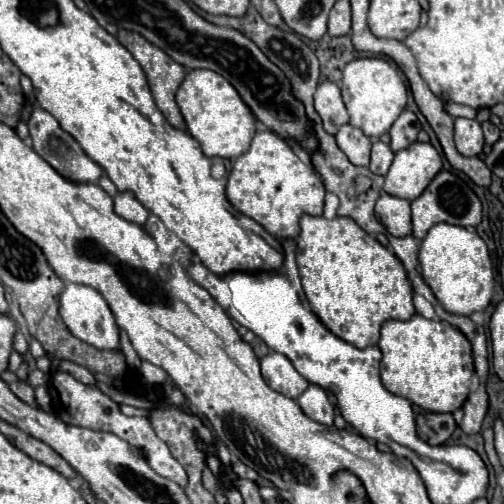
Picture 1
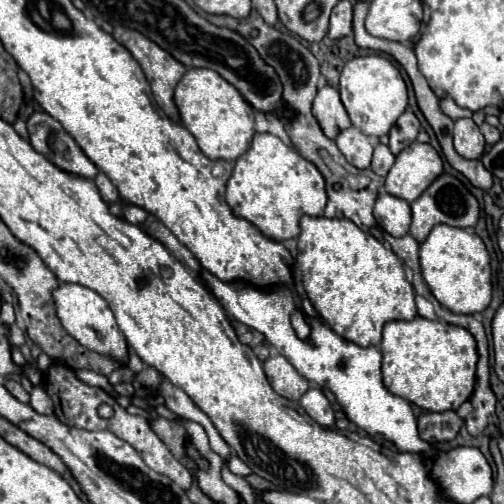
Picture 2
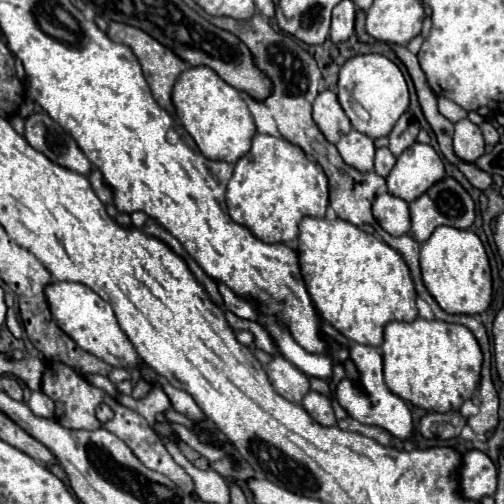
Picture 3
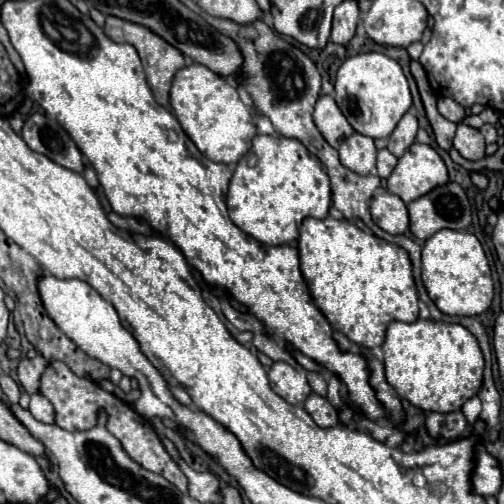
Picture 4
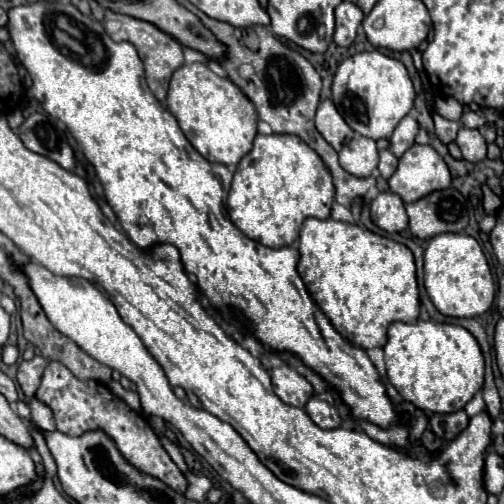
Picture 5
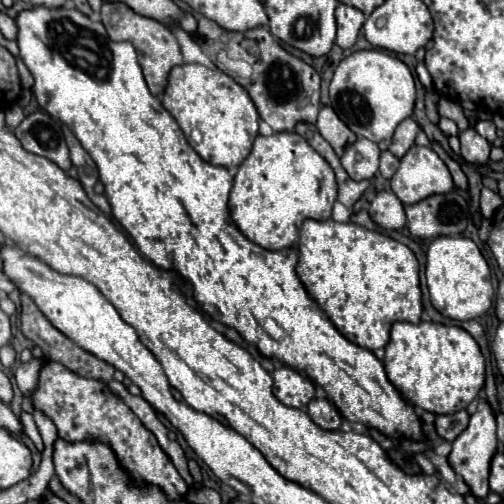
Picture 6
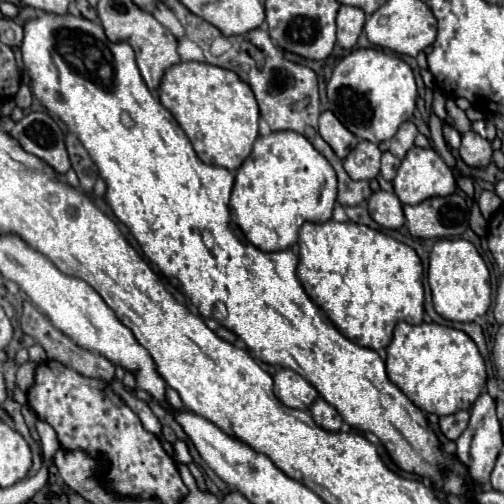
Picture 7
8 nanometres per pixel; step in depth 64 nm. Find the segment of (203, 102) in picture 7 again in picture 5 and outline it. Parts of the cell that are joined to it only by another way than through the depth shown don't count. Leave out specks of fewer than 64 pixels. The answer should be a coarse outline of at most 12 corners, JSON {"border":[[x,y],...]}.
{"border":[[204,64],[172,74],[166,108],[208,162],[236,166],[254,104]]}

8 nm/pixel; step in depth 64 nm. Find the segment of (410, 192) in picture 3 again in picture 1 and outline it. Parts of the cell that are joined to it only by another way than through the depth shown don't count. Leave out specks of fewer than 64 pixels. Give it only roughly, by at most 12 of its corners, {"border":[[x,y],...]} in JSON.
{"border":[[432,144],[396,152],[384,190],[414,200],[442,170]]}

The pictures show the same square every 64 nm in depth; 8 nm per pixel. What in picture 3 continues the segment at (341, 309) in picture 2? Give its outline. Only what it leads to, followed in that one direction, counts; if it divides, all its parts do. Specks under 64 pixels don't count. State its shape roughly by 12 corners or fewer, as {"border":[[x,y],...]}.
{"border":[[344,220],[300,222],[316,310],[378,348],[418,318],[408,264]]}

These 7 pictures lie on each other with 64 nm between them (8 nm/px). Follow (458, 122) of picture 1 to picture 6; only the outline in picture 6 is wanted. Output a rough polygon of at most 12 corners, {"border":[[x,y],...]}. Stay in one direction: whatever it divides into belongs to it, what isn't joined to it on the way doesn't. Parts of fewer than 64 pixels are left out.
{"border":[[474,128],[458,134],[462,158],[470,164],[490,160],[490,142]]}

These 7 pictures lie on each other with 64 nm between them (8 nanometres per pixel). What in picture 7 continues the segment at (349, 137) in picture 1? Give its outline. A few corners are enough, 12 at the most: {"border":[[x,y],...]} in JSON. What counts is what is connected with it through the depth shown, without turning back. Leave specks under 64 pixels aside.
{"border":[[360,140],[344,158],[352,180],[372,180],[380,172],[376,144]]}

